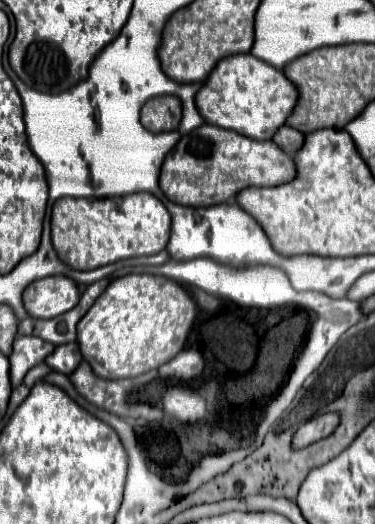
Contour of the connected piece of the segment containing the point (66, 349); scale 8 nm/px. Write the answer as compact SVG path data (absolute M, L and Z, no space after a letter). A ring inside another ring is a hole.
M62 344L58 346L52 356L48 356L46 364L56 370L56 372L62 372L62 374L72 374L78 364L82 362L82 352L80 352L80 360L78 360L78 344Z

